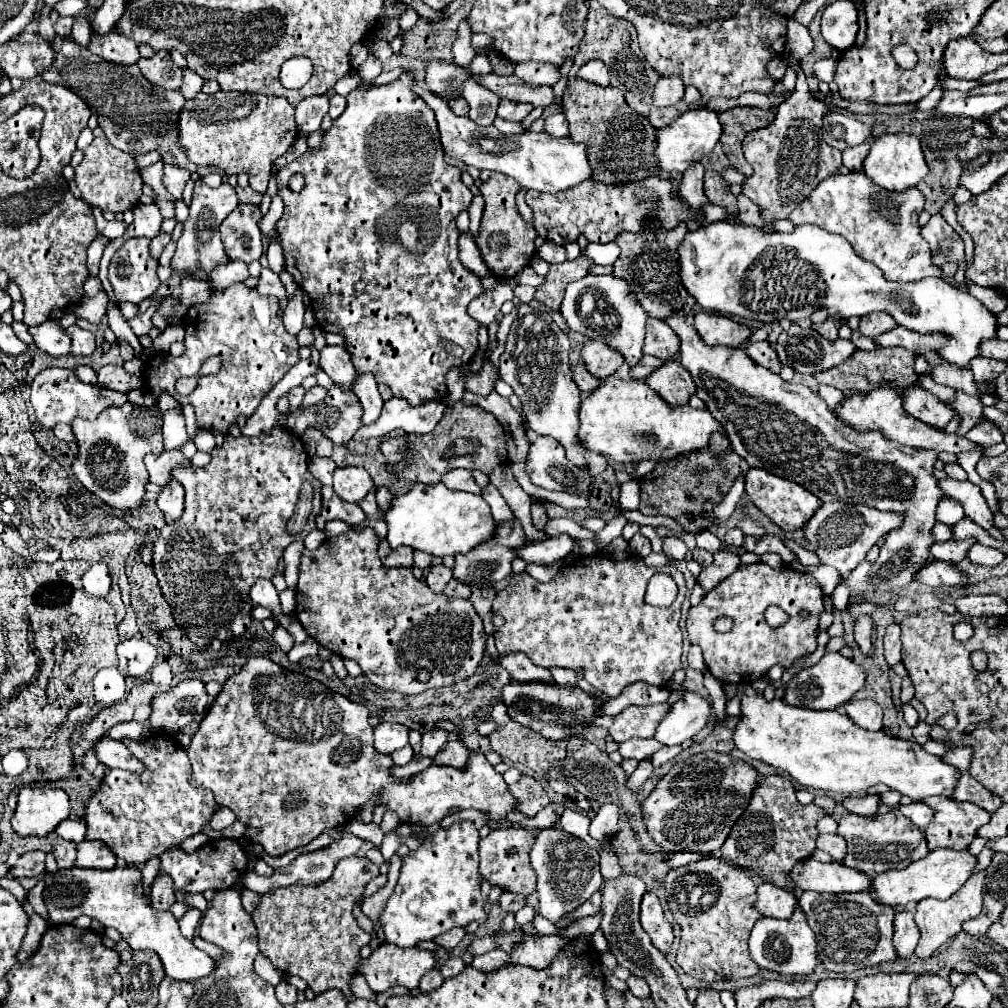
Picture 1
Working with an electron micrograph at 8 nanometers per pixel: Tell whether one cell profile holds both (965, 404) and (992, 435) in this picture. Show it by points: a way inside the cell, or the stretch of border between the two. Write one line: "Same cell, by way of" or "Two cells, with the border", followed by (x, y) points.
Two cells, with the border (965, 437), (966, 434), (972, 428), (974, 428), (976, 424), (978, 424)

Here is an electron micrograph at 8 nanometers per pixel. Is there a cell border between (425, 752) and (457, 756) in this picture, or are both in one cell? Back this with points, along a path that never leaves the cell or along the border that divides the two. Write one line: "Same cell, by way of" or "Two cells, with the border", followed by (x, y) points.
Two cells, with the border (434, 758), (434, 756), (436, 756), (436, 754), (443, 747), (445, 747), (450, 737)

